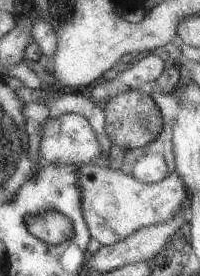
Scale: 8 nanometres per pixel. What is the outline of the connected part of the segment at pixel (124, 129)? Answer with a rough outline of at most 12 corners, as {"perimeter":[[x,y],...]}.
{"perimeter":[[137,91],[103,103],[108,138],[127,150],[162,130],[161,111]]}

